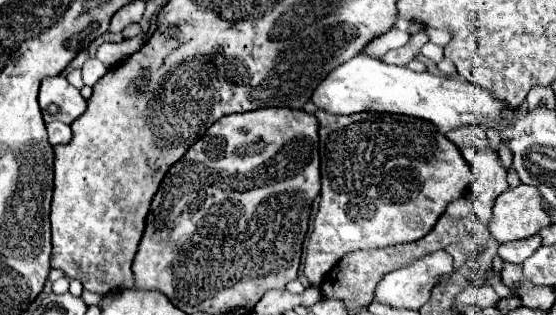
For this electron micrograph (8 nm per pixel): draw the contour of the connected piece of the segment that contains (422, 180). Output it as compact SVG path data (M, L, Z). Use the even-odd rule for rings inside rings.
M317 111L315 117L319 119L323 189L303 265L311 285L321 283L345 253L425 237L445 205L463 197L473 181L459 149L429 121L385 113L341 117Z

